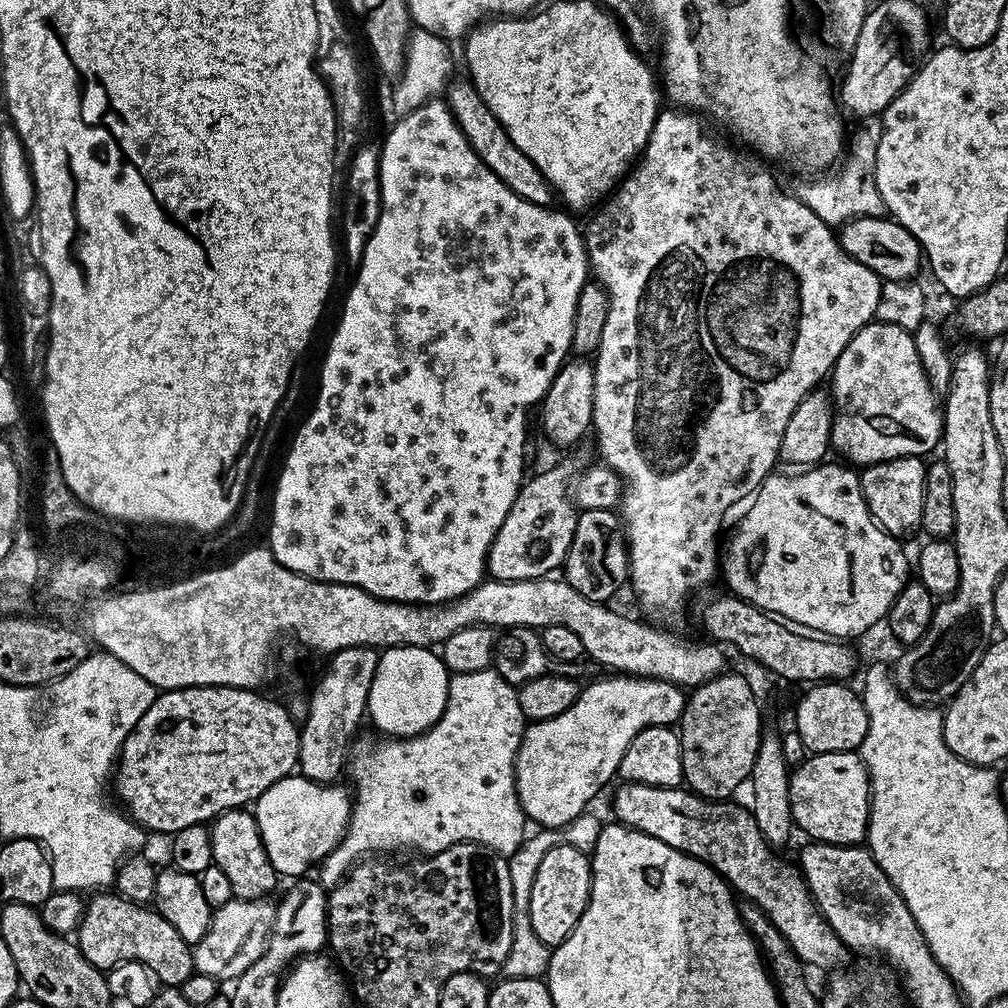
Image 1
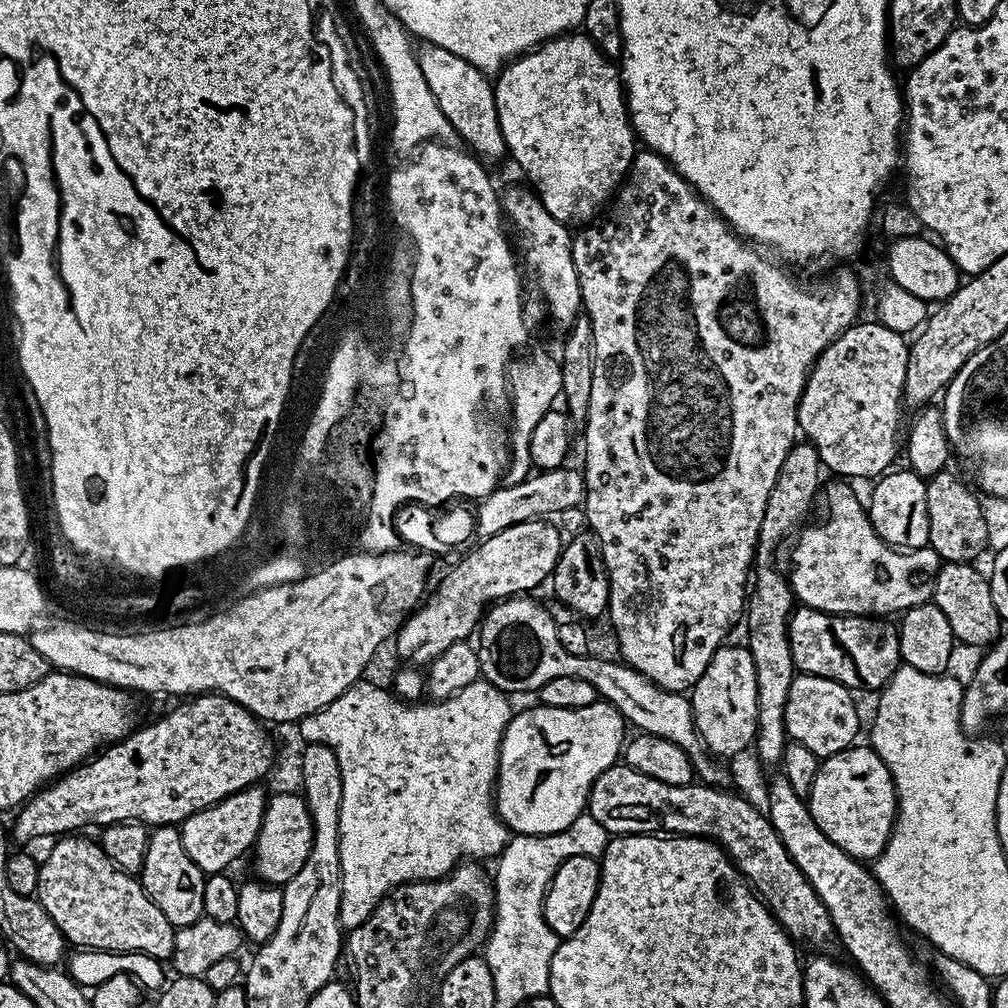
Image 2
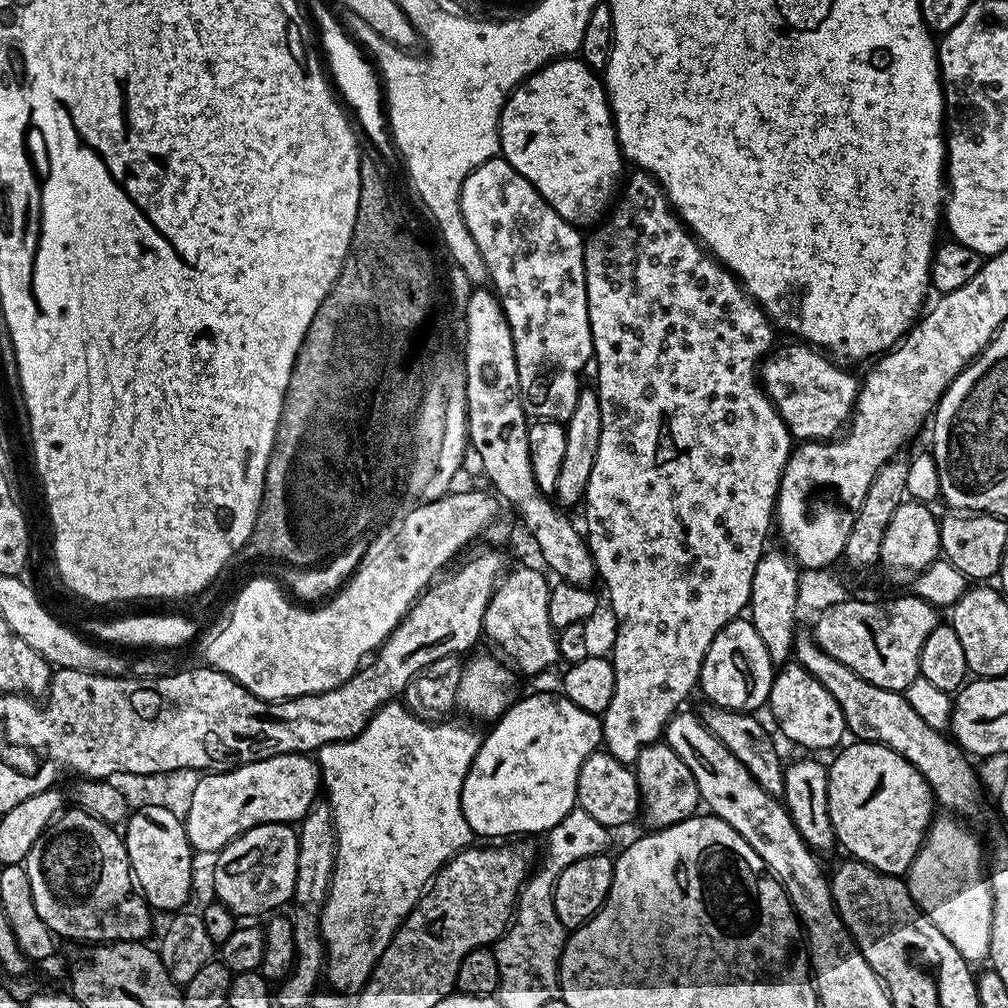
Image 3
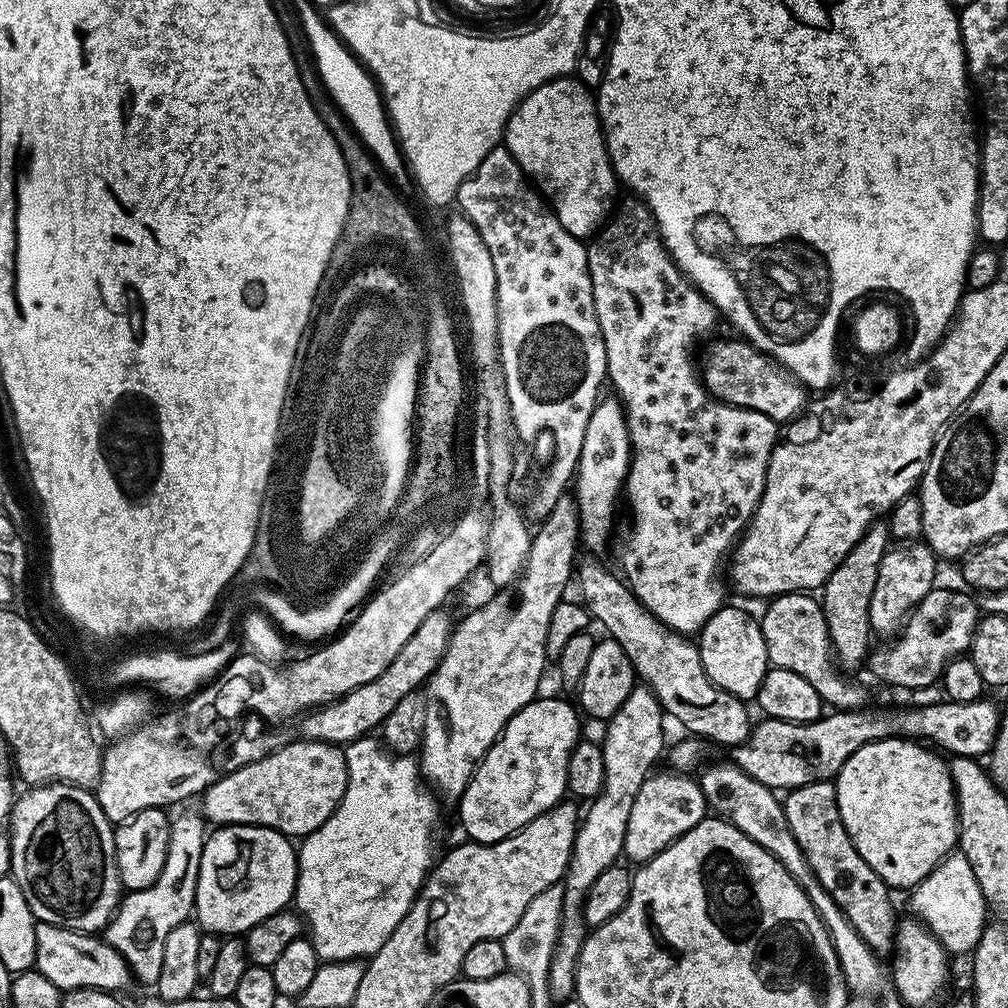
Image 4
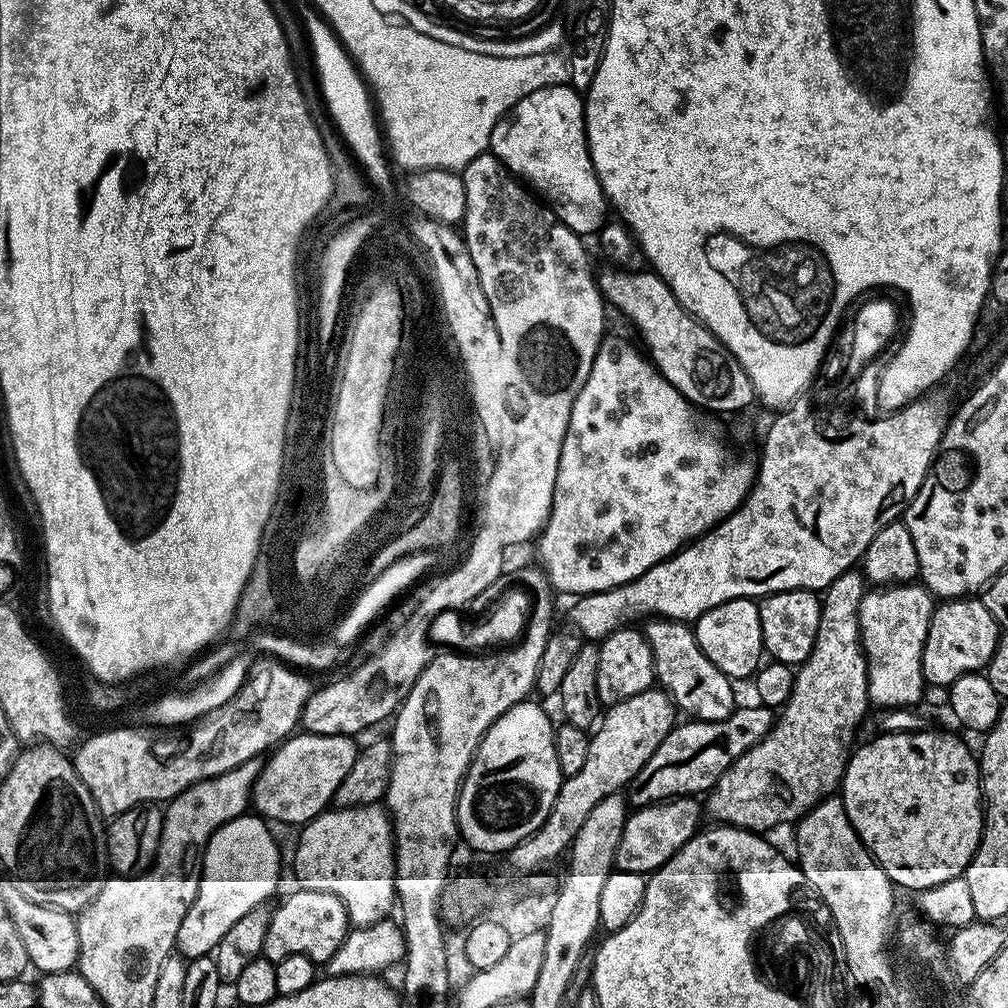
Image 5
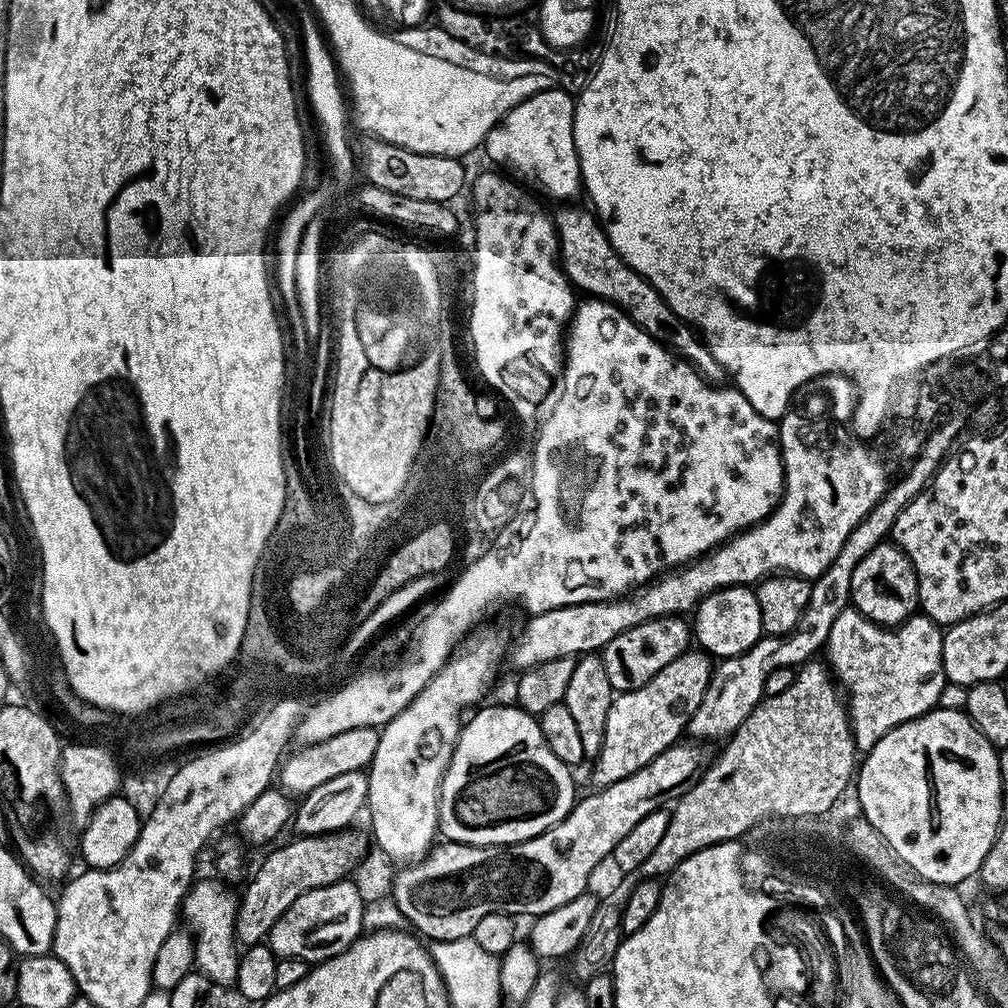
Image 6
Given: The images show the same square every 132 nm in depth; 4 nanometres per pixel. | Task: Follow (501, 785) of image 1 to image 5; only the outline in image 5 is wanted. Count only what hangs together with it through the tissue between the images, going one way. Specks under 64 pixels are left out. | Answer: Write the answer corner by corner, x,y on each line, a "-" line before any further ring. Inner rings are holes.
379,803
360,804
357,808
325,810
299,829
296,853
292,856
292,868
296,871
297,885
306,890
318,890
322,894
334,894
342,898
349,921
355,927
368,928
379,920
387,920
397,907
396,898
396,850
391,819

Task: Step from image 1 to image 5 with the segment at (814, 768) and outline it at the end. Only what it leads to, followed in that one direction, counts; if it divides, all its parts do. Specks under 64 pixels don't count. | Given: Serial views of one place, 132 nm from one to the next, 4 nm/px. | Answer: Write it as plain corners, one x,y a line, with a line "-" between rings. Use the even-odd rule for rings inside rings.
917,730
914,732
884,732
877,740
872,740
869,744
864,744
860,749
849,755
848,765
844,771
842,781
842,799
844,801
845,812
849,816
854,830
861,838
861,842
872,853
874,859
880,864
882,870
886,872
897,889
913,888
916,894
925,892
928,888
942,886
942,882
959,880
964,875
966,866
972,861
972,856
976,853
976,847
980,841
980,835
984,829
984,806
982,803
982,789
980,787
980,766
977,757
959,740
956,736
951,736
948,732
924,732

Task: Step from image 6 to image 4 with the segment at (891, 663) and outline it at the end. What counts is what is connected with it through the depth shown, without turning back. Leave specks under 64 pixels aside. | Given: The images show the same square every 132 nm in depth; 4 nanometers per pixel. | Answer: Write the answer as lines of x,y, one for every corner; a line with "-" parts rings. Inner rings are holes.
904,542
899,546
889,547
888,553
882,558
882,566
878,566
878,583
874,585
874,595
870,598
870,626
873,633
880,635
881,632
888,636
884,638
892,638
903,629
918,602
922,602
922,598
926,598
926,594
937,587
936,564
938,565
936,553
923,542

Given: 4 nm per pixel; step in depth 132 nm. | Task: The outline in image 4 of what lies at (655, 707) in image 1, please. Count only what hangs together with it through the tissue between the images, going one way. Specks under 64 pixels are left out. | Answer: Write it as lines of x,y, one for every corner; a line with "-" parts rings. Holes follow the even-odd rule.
537,698
518,710
504,727
500,739
476,765
476,772
466,790
460,795
460,820
471,839
478,844
493,844
513,836
520,828
525,828
538,814
561,803
568,792
568,763
577,740
581,739
580,720
577,709
564,700
543,700

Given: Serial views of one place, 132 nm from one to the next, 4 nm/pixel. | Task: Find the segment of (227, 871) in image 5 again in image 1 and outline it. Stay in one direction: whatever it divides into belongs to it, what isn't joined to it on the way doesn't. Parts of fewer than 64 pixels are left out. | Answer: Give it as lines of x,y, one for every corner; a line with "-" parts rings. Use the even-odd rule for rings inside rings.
293,774
274,782
254,801
254,815
266,854
281,877
300,878
317,867
340,844
352,817
353,797
339,783
319,784

